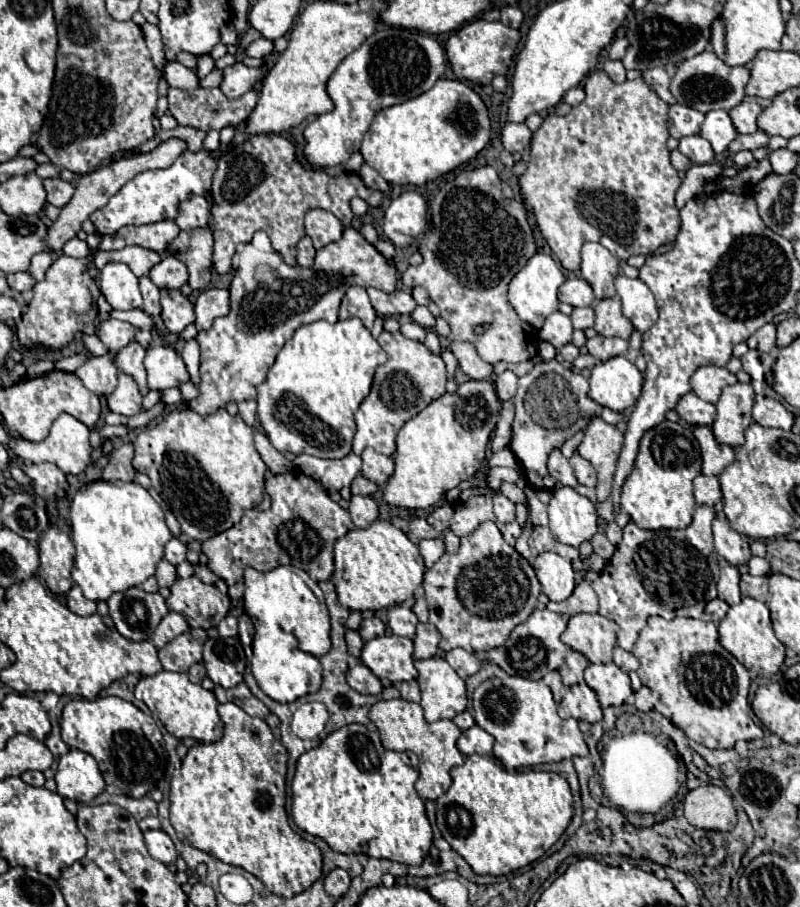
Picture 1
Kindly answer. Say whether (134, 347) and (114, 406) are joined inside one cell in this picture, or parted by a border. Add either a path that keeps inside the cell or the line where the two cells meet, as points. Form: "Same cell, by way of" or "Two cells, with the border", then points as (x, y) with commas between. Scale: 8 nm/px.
Two cells, with the border (120, 372), (124, 372), (125, 374), (129, 374), (129, 376), (132, 376), (136, 380), (136, 385), (139, 385), (140, 393), (145, 396)

